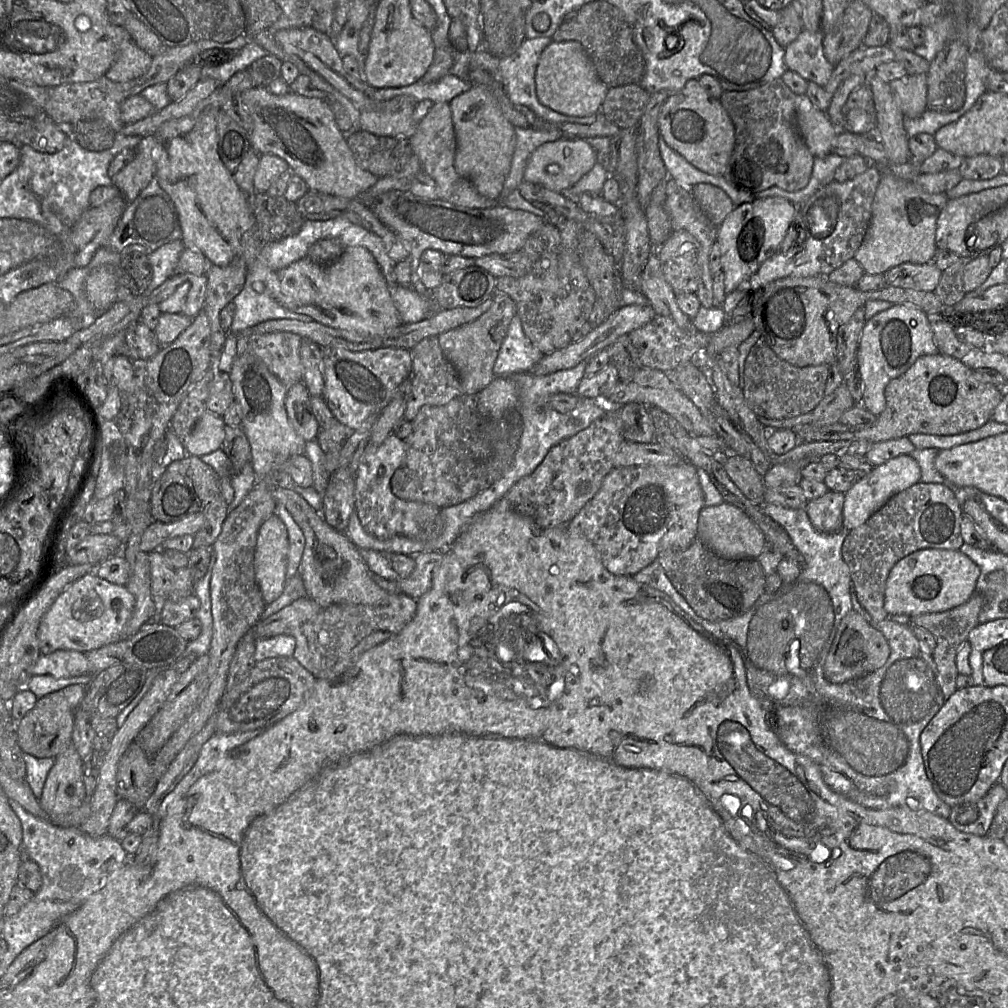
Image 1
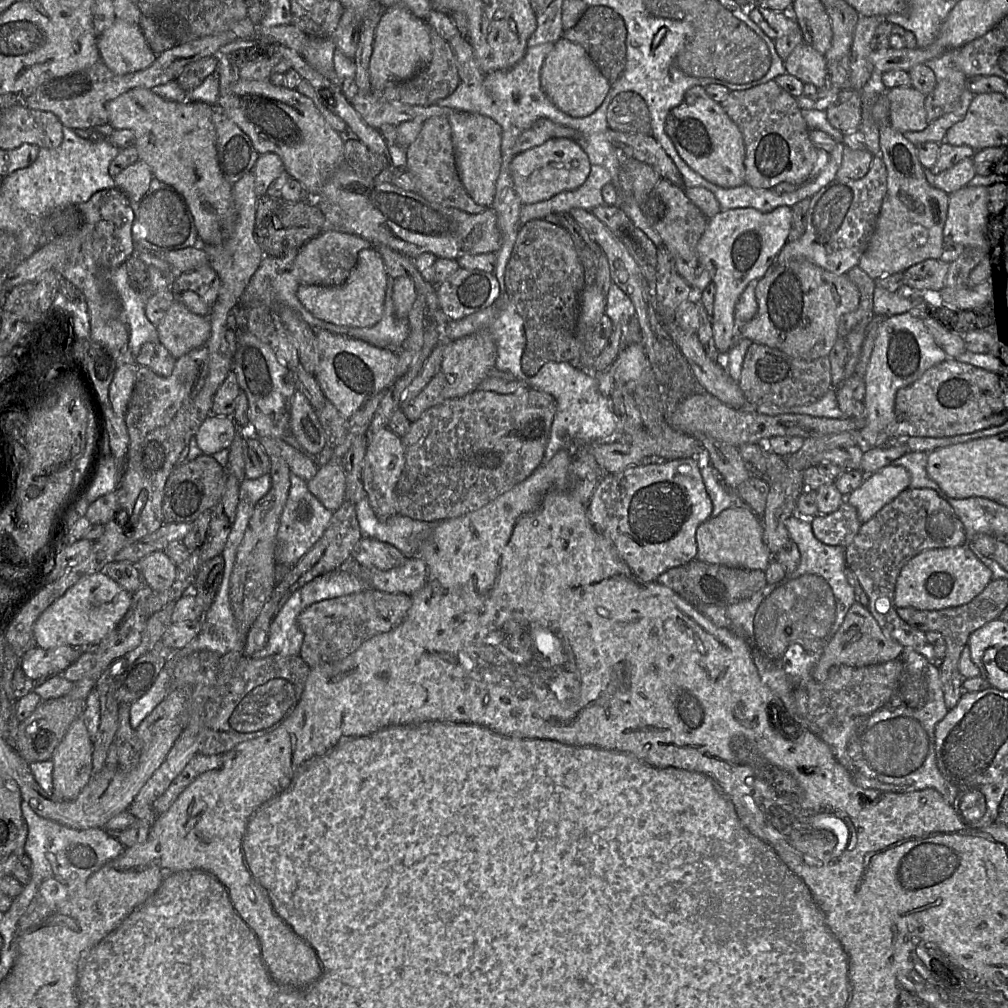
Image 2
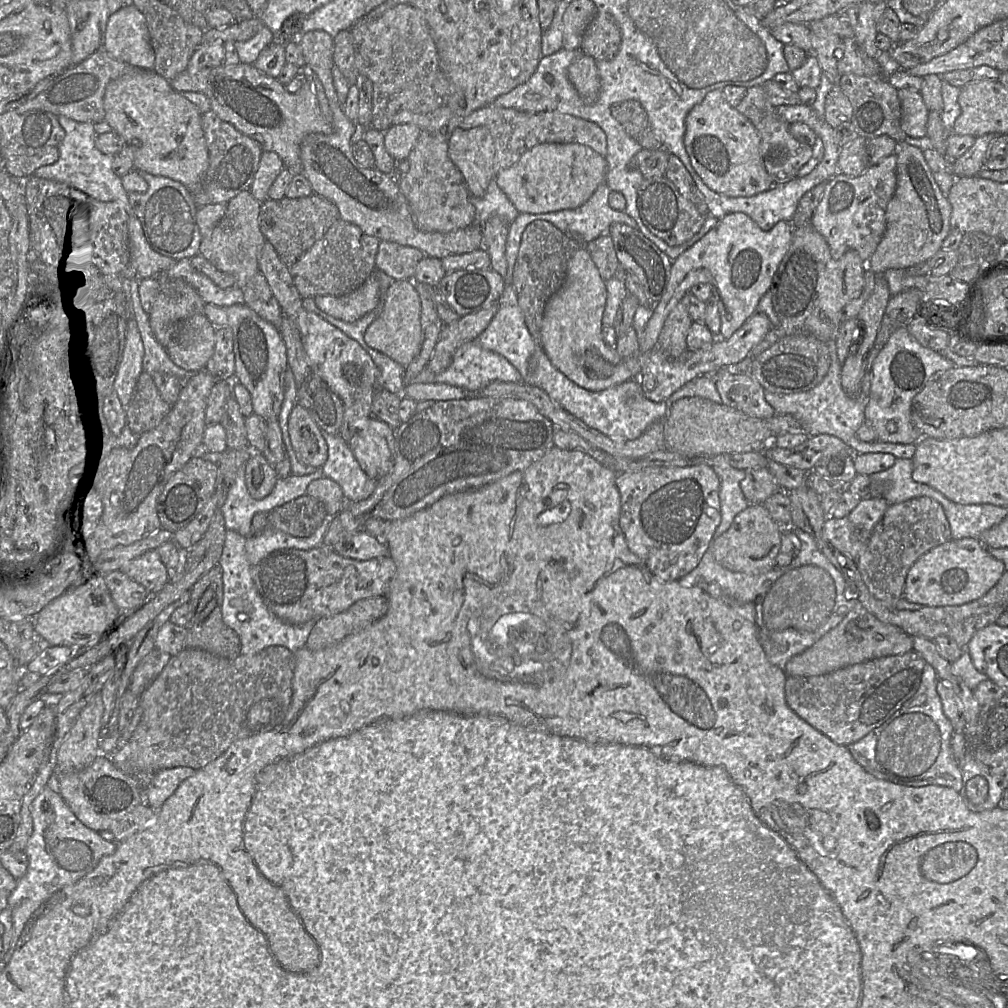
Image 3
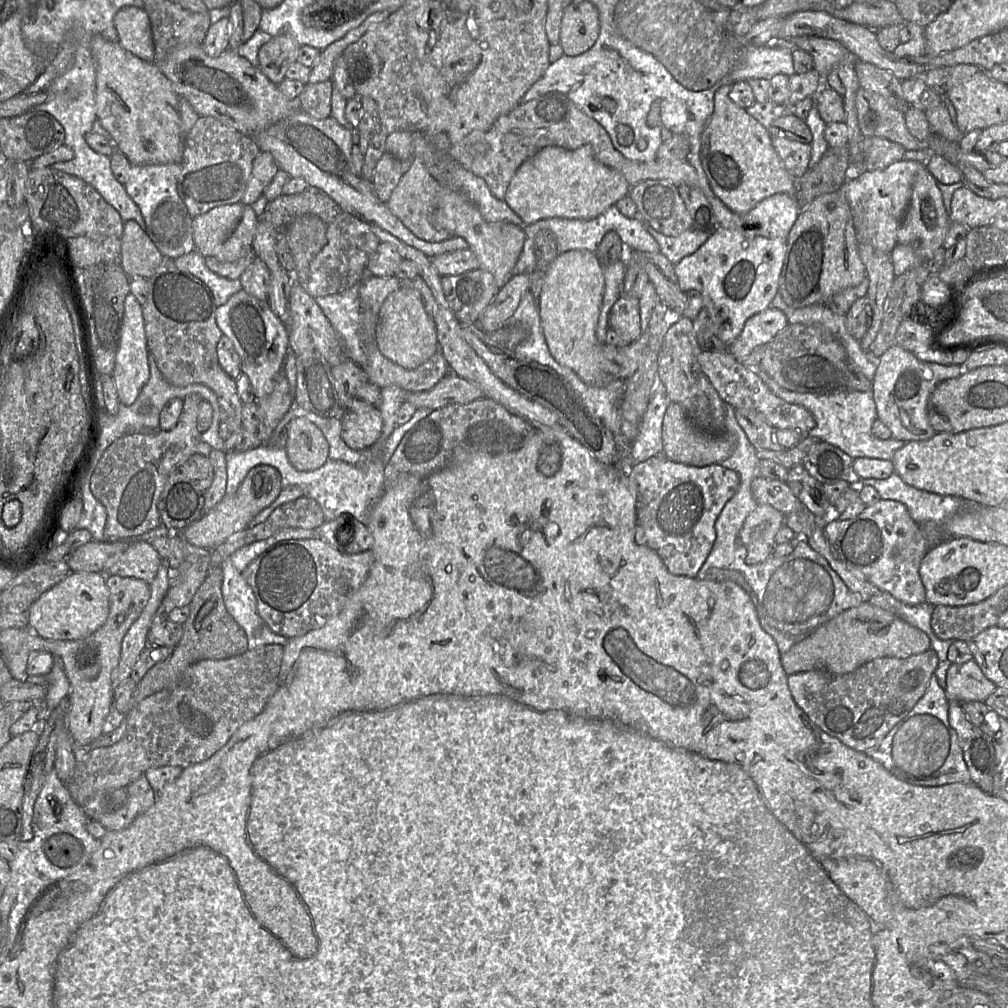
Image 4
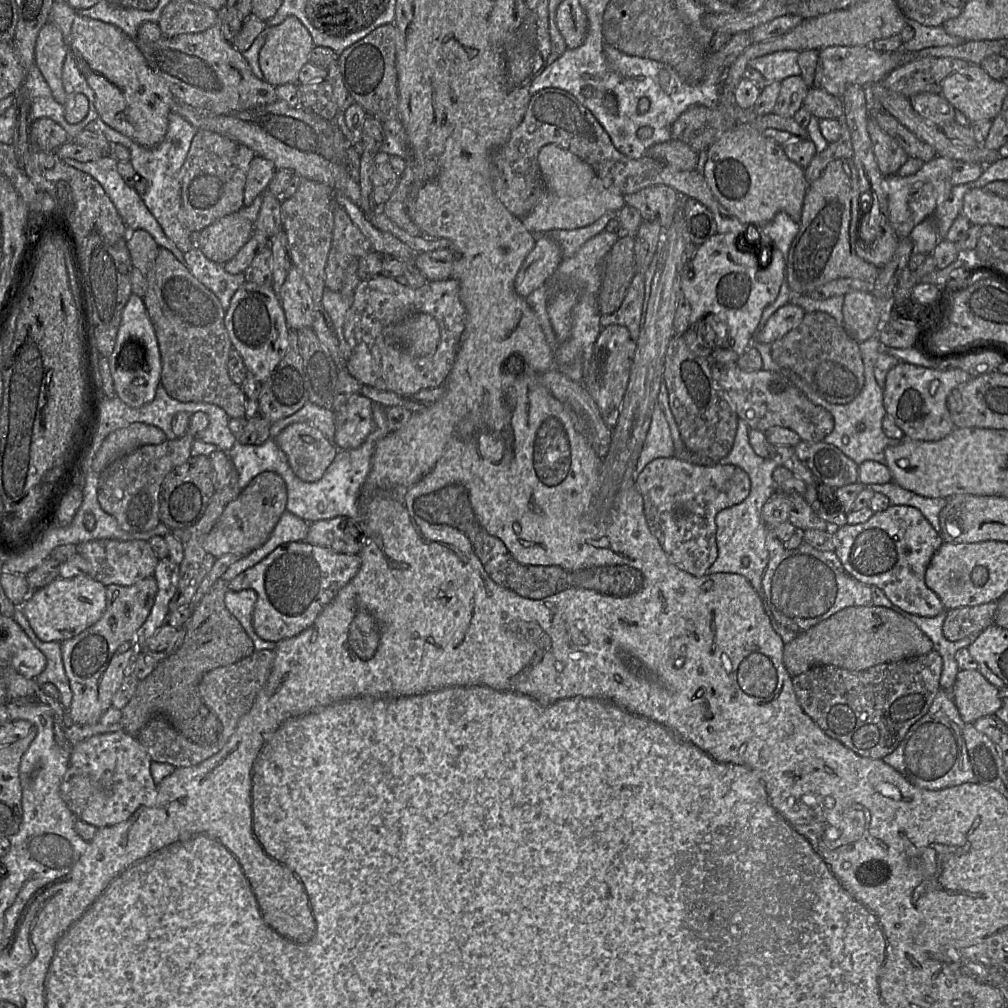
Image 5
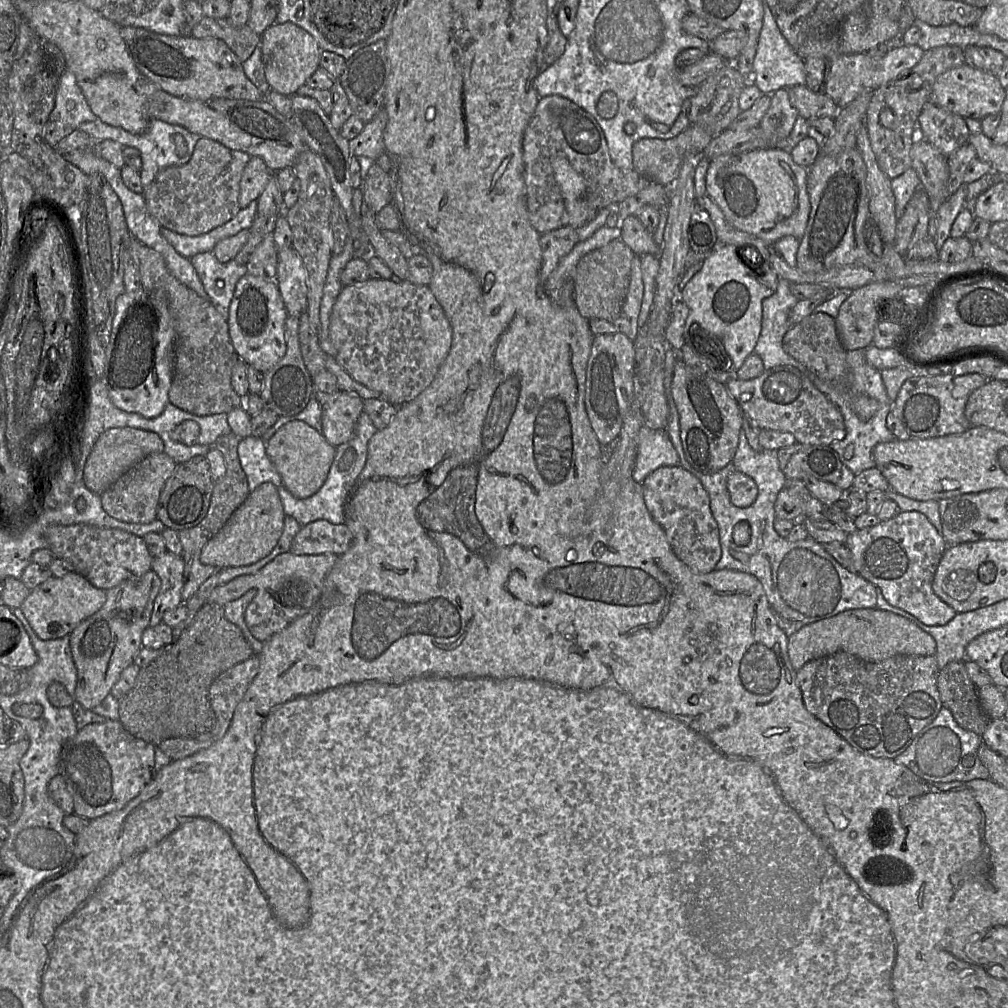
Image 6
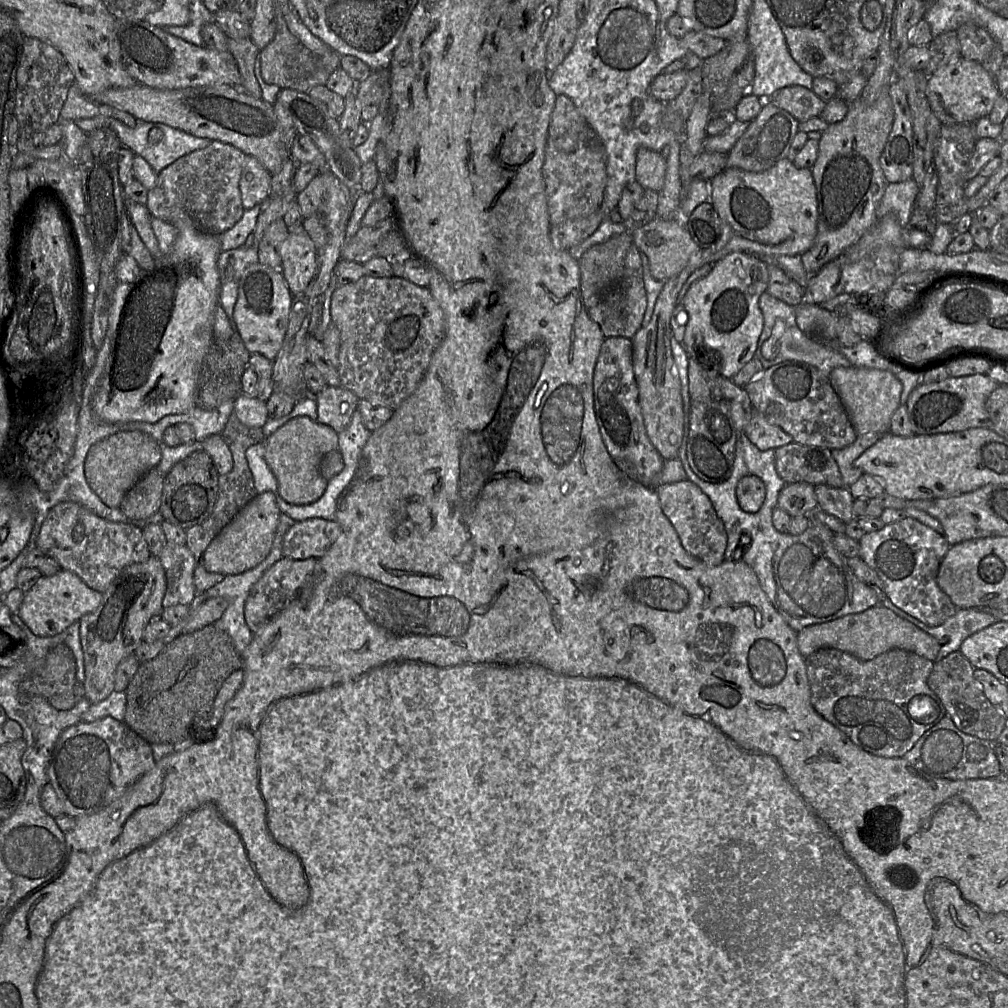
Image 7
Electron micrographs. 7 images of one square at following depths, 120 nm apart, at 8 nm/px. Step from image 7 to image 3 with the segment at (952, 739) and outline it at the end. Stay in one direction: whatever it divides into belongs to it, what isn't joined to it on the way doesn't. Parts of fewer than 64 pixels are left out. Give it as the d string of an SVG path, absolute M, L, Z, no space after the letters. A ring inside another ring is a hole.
M926 663L916 693L882 725L847 746L855 761L868 773L908 787L939 785L960 793L962 772L951 748L954 729L942 709L938 680L934 667Z

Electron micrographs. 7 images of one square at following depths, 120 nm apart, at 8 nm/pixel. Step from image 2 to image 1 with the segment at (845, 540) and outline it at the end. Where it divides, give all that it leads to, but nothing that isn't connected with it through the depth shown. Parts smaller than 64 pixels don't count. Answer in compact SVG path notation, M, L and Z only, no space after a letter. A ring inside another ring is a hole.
M829 490L820 498L808 500L806 511L818 532L833 534L843 529L844 499L843 493Z

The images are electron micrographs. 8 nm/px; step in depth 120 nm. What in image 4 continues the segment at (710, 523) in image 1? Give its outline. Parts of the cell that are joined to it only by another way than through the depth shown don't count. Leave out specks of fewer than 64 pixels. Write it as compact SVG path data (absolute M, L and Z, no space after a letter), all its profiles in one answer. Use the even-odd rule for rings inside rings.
M758 505L745 519L739 534L747 549L745 562L756 565L765 561L776 545L775 536L784 525L785 515L770 505Z

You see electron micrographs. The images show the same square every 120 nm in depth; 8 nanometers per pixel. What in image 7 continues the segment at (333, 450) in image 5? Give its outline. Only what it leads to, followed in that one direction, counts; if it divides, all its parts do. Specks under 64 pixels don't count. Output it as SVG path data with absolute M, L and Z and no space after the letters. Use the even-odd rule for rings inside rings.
M297 416L279 427L265 439L265 459L278 480L278 492L288 503L307 505L316 502L324 494L328 481L320 473L325 454L338 449L338 433L331 427Z

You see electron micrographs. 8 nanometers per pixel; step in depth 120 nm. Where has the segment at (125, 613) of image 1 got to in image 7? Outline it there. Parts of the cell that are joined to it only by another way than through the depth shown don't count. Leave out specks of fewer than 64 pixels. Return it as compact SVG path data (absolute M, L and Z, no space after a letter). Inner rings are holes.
M61 569L54 575L42 576L24 594L17 614L36 636L54 636L79 622L82 616L95 611L101 600L102 593L88 587L75 573Z

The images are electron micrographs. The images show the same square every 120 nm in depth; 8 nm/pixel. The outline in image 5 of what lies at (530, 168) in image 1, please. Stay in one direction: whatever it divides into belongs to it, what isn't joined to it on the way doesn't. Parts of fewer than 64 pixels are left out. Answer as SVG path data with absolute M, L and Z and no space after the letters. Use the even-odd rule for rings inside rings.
M555 144L541 148L538 156L541 174L547 184L546 197L522 219L524 226L536 235L551 230L571 230L589 226L606 212L619 212L625 205L624 196L606 187L593 168L575 154Z

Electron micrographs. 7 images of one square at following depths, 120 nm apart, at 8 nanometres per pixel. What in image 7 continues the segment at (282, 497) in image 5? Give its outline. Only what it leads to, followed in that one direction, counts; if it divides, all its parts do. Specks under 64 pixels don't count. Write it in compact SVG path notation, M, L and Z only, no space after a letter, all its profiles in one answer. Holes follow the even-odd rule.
M273 492L257 494L206 548L202 555L204 568L226 576L256 567L271 550L281 513Z

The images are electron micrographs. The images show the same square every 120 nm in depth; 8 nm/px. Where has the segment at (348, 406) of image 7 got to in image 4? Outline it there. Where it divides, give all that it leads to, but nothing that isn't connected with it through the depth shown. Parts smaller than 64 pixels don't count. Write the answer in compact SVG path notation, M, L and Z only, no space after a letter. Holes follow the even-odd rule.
M377 407L346 412L342 416L342 438L353 450L365 451L380 437L383 419Z

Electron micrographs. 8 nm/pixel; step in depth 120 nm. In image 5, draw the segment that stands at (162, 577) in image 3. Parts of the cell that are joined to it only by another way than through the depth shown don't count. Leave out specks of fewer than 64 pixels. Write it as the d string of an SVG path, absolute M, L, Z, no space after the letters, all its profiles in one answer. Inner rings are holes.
M114 539L92 540L77 545L77 553L89 564L89 576L108 586L130 586L153 576L159 559L145 540L120 541Z

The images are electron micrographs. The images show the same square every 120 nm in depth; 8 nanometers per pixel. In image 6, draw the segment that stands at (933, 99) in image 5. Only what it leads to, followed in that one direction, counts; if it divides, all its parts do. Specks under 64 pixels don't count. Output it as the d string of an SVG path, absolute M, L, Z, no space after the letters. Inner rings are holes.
M933 101L926 102L922 107L918 124L924 139L945 157L967 144L971 134L963 117Z

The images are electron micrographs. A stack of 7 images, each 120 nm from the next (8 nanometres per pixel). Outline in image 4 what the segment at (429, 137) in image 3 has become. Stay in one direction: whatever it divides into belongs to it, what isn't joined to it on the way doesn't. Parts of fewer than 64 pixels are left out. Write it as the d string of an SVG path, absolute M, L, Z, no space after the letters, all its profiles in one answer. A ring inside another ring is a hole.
M414 156L410 169L402 175L386 205L392 214L416 237L428 242L441 242L452 236L446 230L435 228L431 222L432 213L438 201L439 190L442 187L443 185L429 173L423 161Z

